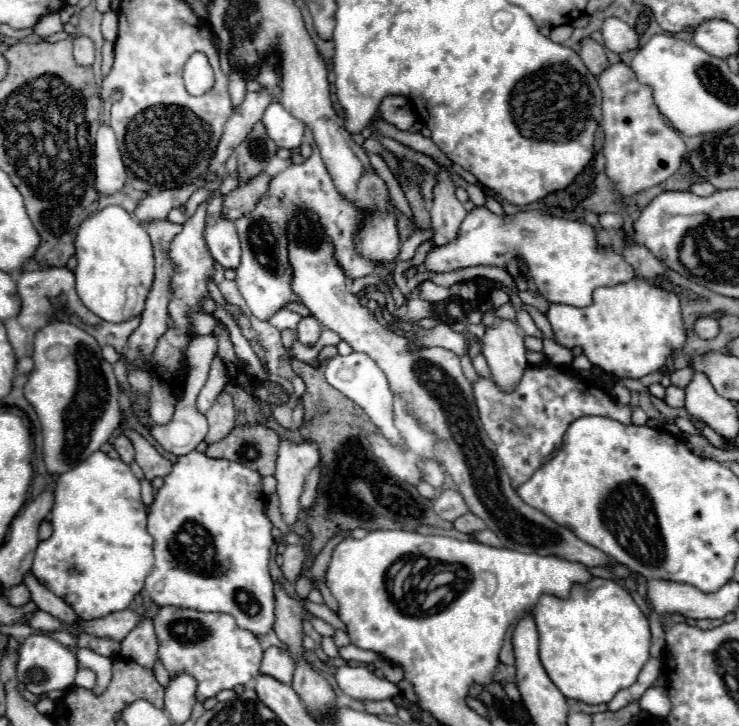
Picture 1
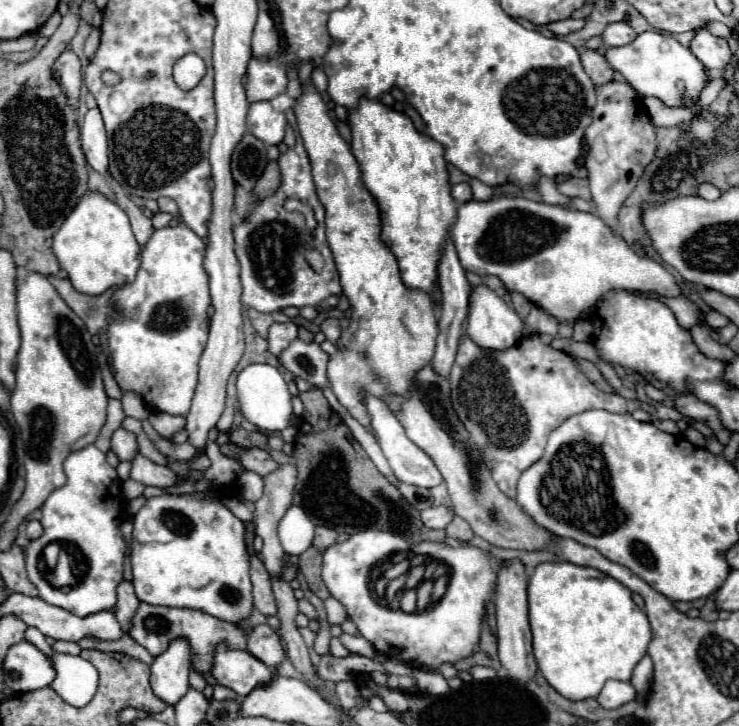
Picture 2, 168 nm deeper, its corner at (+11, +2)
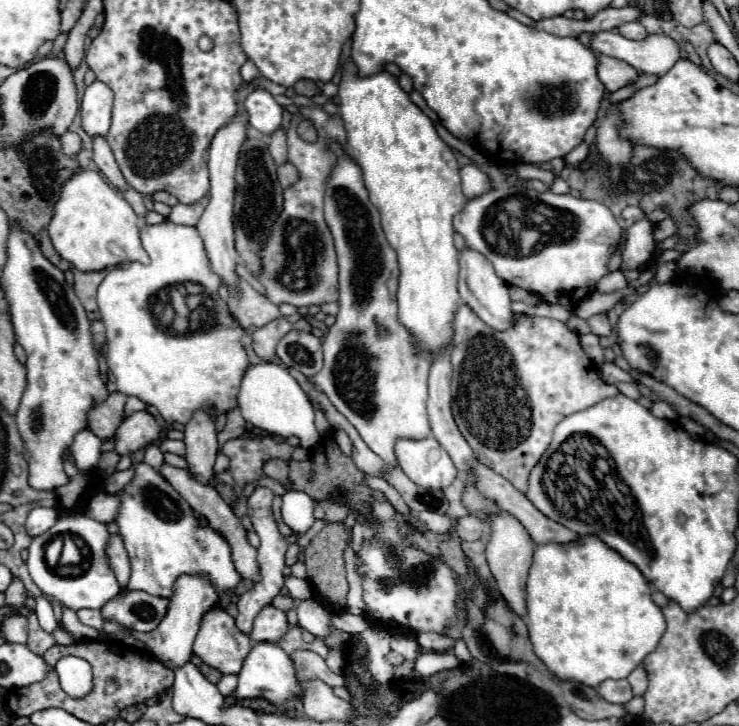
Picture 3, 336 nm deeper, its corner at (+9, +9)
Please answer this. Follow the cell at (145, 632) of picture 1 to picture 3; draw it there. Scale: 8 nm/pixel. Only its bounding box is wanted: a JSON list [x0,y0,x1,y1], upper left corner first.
[107,535,131,589]

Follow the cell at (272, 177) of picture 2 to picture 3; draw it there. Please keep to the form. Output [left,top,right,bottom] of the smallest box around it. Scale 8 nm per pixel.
[277,163,299,189]

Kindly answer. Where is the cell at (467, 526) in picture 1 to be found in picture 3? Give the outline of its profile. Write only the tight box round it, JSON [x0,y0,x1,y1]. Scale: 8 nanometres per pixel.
[455,515,485,541]

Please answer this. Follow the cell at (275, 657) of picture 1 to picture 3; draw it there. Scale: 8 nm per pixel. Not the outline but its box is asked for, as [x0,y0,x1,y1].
[249,605,289,645]

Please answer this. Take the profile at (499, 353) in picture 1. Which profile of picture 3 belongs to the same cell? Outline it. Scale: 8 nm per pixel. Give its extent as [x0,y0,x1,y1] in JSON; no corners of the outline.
[459,249,515,331]

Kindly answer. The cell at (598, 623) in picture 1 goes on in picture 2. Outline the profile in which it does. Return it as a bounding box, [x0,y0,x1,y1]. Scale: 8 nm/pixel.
[527,562,653,700]

